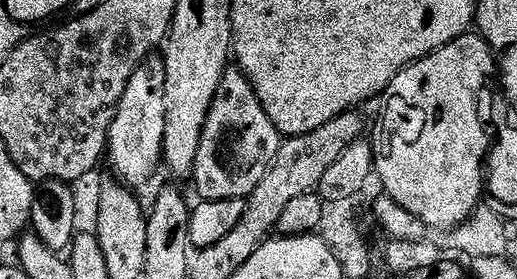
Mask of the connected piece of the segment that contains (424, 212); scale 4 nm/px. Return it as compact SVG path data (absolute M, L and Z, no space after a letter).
M466 33L455 41L443 45L435 53L423 57L418 63L405 67L391 80L383 93L385 104L373 131L373 166L376 178L381 178L381 187L388 198L394 199L407 213L424 223L426 228L438 227L442 233L457 228L472 217L473 211L483 199L483 184L479 181L481 149L477 153L463 153L461 147L461 105L469 107L477 89L481 87L489 67L495 60L493 50L479 33Z

